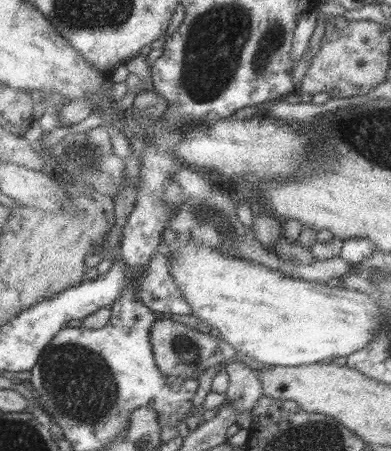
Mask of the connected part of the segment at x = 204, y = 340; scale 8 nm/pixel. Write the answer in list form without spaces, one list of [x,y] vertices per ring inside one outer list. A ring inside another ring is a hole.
[[[159,317],[156,322],[152,322],[151,343],[155,362],[162,374],[174,378],[184,378],[184,380],[197,380],[210,366],[216,366],[221,362],[230,364],[232,358],[238,354],[238,350],[222,337],[215,337],[210,333],[204,334],[174,318]]]

